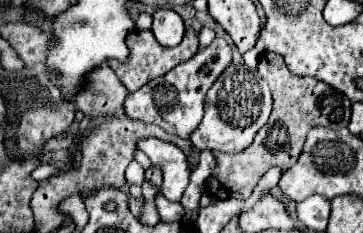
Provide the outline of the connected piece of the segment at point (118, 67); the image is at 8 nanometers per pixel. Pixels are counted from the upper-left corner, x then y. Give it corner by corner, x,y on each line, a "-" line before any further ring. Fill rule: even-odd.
187,27
183,41
177,47
163,47
155,41
155,35
151,31
133,31
127,37
127,45
131,49
131,55
127,59
127,63
117,63
117,61
109,61
109,67
115,71
115,75
121,79
121,83
129,89
129,91
137,91
141,89
147,81
165,75
167,71
171,71
175,65
187,61
189,57
193,57
199,49
199,31
193,27

